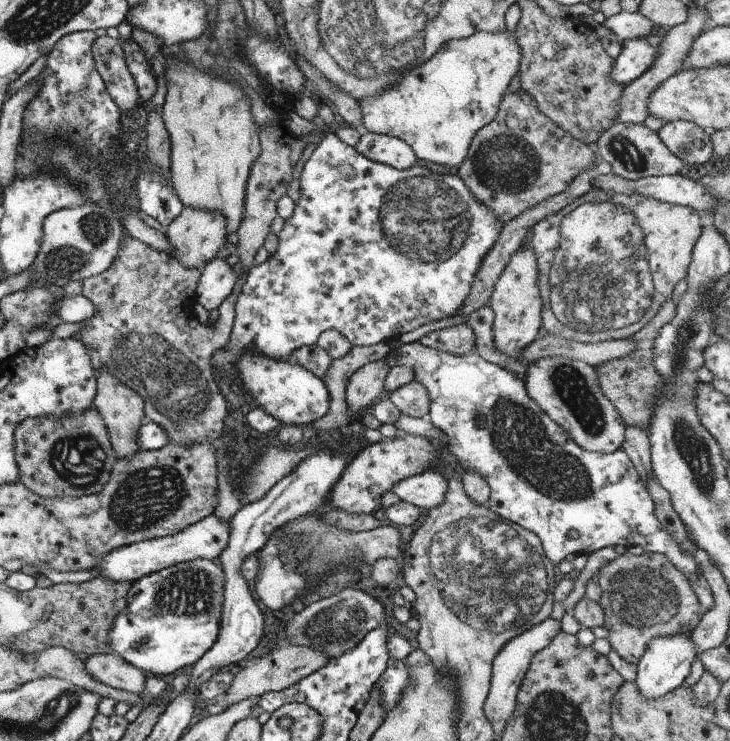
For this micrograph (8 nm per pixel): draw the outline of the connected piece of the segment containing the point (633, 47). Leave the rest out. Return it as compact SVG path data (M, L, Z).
M653 26L653 32L635 40L620 42L620 52L613 62L613 70L609 78L621 87L629 84L633 79L641 76L657 56L657 48L665 36L667 28Z

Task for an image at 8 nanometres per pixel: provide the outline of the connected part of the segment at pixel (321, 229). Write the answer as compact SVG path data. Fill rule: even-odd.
M321 128L315 138L316 148L305 162L299 176L299 198L294 203L293 214L284 220L281 231L276 236L277 248L263 263L257 266L251 265L248 269L241 292L235 299L235 314L227 344L208 355L211 369L229 377L232 381L236 381L234 377L237 376L235 362L245 352L257 352L275 360L285 359L296 348L316 344L318 336L329 329L341 332L351 346L375 346L379 342L397 338L427 322L455 315L455 312L463 306L465 296L469 294L473 276L481 260L485 253L489 252L489 248L493 248L493 244L497 242L499 231L504 225L501 224L501 220L497 220L497 216L489 208L473 198L473 194L457 174L441 174L417 164L405 170L397 170L389 165L377 163L359 154L354 147L343 144L334 132L327 128Z

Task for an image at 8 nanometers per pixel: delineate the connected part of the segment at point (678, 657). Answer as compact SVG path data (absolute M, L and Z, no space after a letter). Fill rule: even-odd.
M673 632L673 636L659 636L649 640L636 664L634 684L637 692L646 700L653 701L679 688L689 674L689 668L698 656L689 632Z

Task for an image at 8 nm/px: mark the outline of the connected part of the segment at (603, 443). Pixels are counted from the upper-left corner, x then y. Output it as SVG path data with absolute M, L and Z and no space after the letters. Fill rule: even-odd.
M563 356L542 358L526 364L524 387L527 396L561 427L573 444L599 454L615 452L624 440L624 424L616 408L603 396L593 367Z

